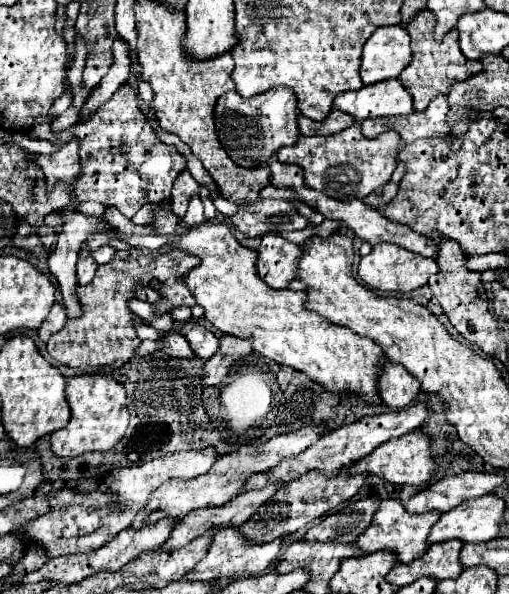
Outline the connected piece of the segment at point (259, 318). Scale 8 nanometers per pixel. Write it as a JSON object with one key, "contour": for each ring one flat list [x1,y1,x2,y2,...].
{"contour":[[206,221,196,225,184,235,176,237,172,243,160,247,160,253,176,247,202,259,202,263,194,267,184,281,198,305,204,307,204,317,218,331,238,339,252,337,252,349,256,353,276,361,278,365,288,365,302,371,312,381,322,383,322,387,330,393,352,393,364,399,368,405,382,405,376,389,376,381,386,359,382,349,374,341,358,337,348,327,334,325,326,317,306,311,304,291,270,289,258,277,254,265,258,253,242,247,224,223,214,225,212,221]]}

